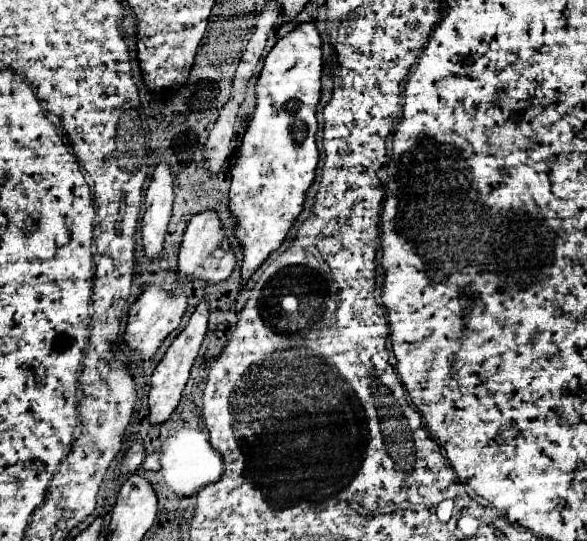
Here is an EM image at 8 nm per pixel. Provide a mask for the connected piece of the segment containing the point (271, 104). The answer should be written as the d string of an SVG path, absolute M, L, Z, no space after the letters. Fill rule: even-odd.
M309 19L305 23L299 23L293 31L283 35L273 49L269 51L265 65L261 69L261 75L255 85L255 97L257 105L249 119L239 155L235 159L235 165L231 167L231 195L229 195L229 209L233 217L237 217L237 237L243 245L243 285L251 277L251 273L267 259L271 251L275 251L281 241L285 239L289 227L293 225L295 217L303 209L305 191L313 183L315 167L319 161L319 151L315 143L317 133L317 119L315 109L321 99L321 67L323 67L323 55L321 55L321 35L317 31L317 21Z

